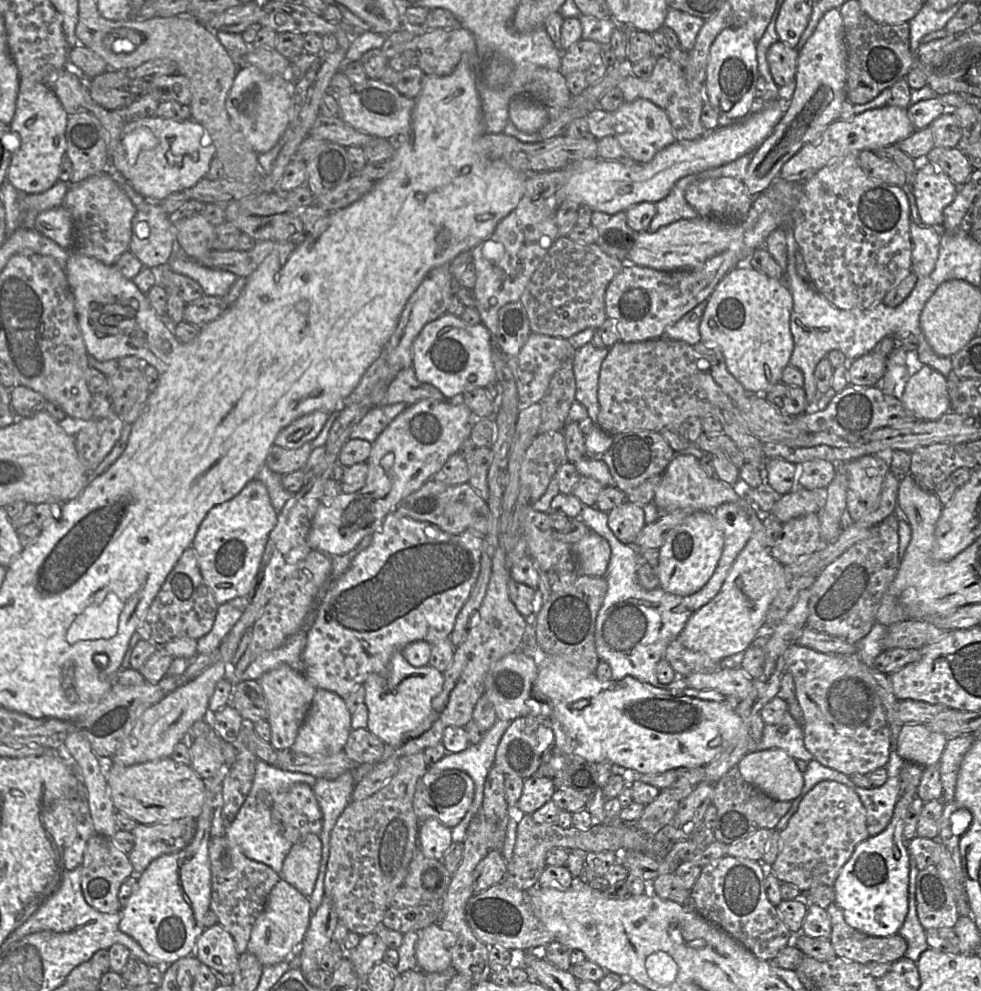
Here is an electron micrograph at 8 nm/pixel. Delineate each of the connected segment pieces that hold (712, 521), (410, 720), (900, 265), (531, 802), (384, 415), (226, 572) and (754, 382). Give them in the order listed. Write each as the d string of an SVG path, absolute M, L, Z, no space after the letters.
M714 510L693 512L669 533L664 544L659 548L659 587L670 594L679 596L689 596L698 592L713 576L722 556L723 548L724 533L719 529Z
M395 652L387 672L372 673L362 684L368 708L367 729L385 745L397 745L405 734L419 727L429 717L432 702L441 693L443 684L442 672L429 665L413 667L401 652Z
M850 153L843 158L836 159L804 180L803 195L790 214L790 227L793 229L798 250L801 252L808 269L811 285L834 306L843 310L868 309L883 301L886 293L911 272L912 266L911 216L907 195L902 187L886 184L867 176L859 166L858 154Z
M531 776L524 780L523 790L515 811L519 814L532 814L551 800L556 791L551 779Z
M395 403L371 409L354 427L350 434L350 439L365 439L371 444L374 443L394 418L407 407L406 403Z
M255 478L232 499L214 506L202 521L192 548L218 605L246 597L257 576L270 532L278 522L265 485Z
M741 264L725 274L707 299L699 326L701 341L708 347L720 349L728 371L748 393L765 394L771 387L781 383L783 370L789 364L794 350L790 330L792 310L792 295L782 280L772 278L748 264Z

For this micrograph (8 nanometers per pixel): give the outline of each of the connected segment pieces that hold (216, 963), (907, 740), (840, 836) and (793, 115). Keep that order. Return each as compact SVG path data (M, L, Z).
M219 923L205 928L196 941L199 961L223 975L233 975L239 954L236 951L232 935Z
M909 722L904 724L900 730L896 750L906 762L915 763L924 768L940 762L947 742L947 737L942 733L930 730L925 724Z
M830 780L819 782L803 797L796 813L779 832L779 853L770 866L770 872L780 882L793 884L802 893L818 886L832 887L855 847L868 837L866 810L857 793L839 782Z
M828 10L819 21L813 35L799 51L796 88L787 110L772 133L752 153L743 180L753 199L764 192L780 174L783 165L805 144L817 140L821 133L840 118L846 97L847 48L840 10Z

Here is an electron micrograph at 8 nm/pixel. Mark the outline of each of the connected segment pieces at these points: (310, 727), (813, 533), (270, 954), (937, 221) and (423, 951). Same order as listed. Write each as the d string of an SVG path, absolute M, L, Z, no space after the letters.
M317 688L312 704L289 750L305 755L333 755L344 750L352 731L351 716L341 696L332 691Z
M810 513L805 516L792 519L785 524L776 544L769 550L770 555L782 565L796 563L801 557L806 557L819 550L820 543L820 517L818 513Z
M280 879L270 891L265 907L254 924L247 951L254 954L263 966L289 960L295 950L300 947L310 918L309 897L304 896L285 880Z
M922 160L911 188L921 221L930 227L941 227L943 211L954 200L958 189L939 166Z
M432 923L429 926L415 931L418 940L416 943L417 969L424 973L443 972L451 966L451 953L444 943L444 931L439 923Z

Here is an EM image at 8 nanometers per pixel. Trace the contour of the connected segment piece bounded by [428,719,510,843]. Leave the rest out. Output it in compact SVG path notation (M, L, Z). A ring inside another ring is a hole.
M497 719L479 743L469 744L465 750L458 753L447 753L428 767L431 773L457 769L468 774L474 782L473 801L463 819L451 829L452 842L464 843L470 821L481 807L485 780L494 765L498 744L509 725L509 721Z

